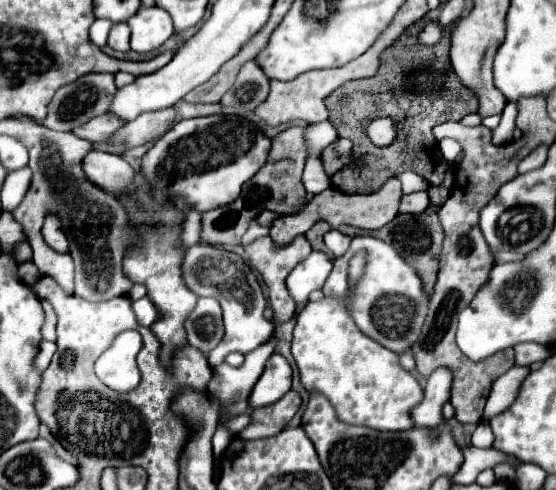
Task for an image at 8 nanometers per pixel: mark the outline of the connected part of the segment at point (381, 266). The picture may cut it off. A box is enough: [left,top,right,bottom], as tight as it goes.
[323,236,429,354]

